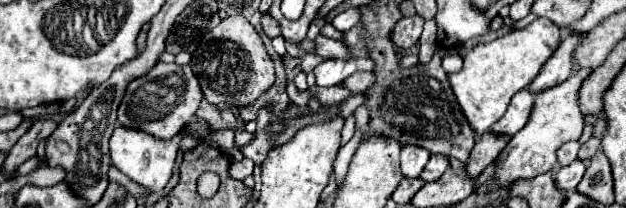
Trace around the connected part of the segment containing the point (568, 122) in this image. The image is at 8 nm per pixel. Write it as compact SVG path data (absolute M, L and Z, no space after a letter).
M578 69L564 83L554 85L554 87L546 89L544 93L536 95L536 103L534 103L530 121L524 125L524 129L520 129L510 139L510 143L506 145L506 149L496 159L494 183L490 183L488 189L494 189L498 185L506 187L506 185L514 183L516 179L532 179L532 177L548 173L550 169L556 167L556 163L558 163L558 157L556 157L558 147L562 147L568 141L580 139L582 129L586 125L584 113L580 109L578 93L580 93L582 81L586 81L588 73L592 73L592 69Z

